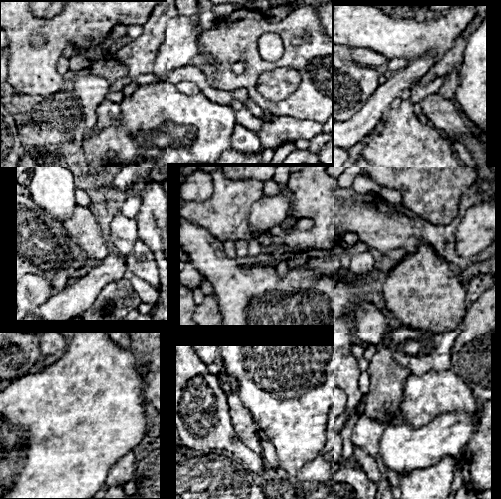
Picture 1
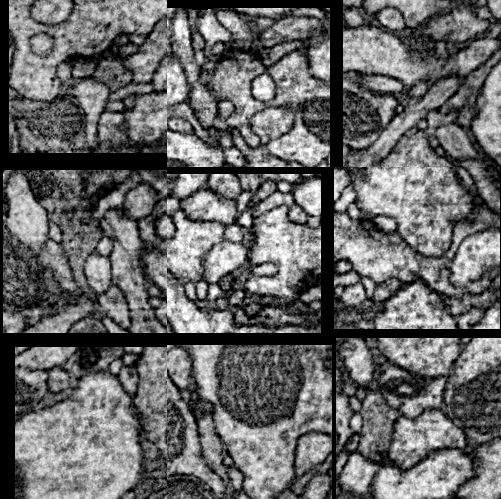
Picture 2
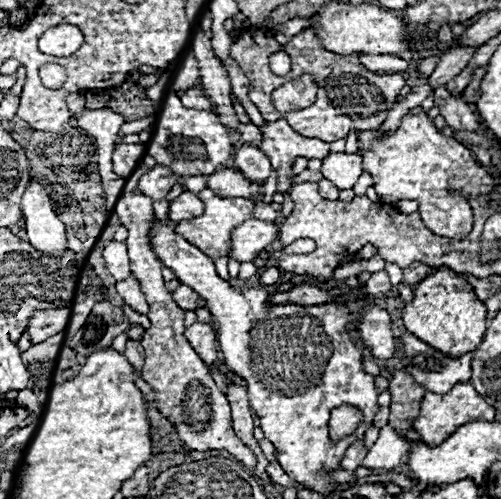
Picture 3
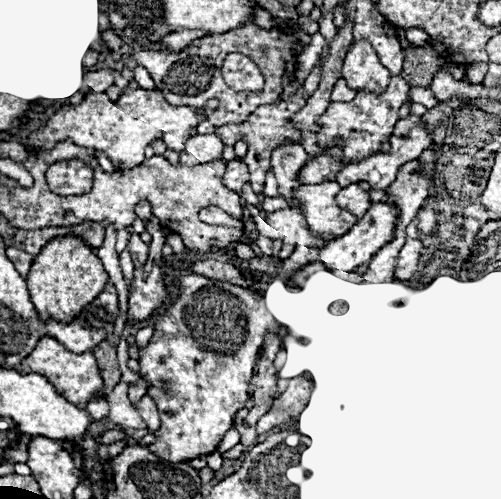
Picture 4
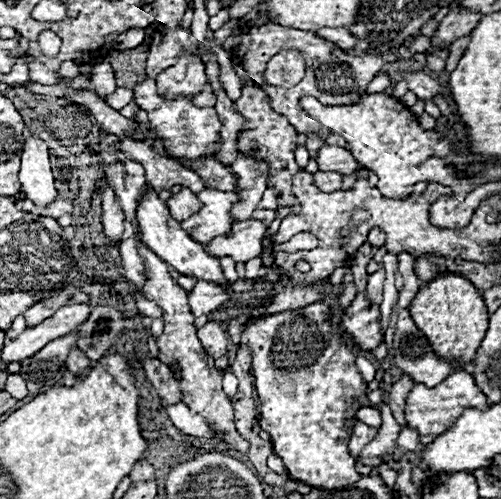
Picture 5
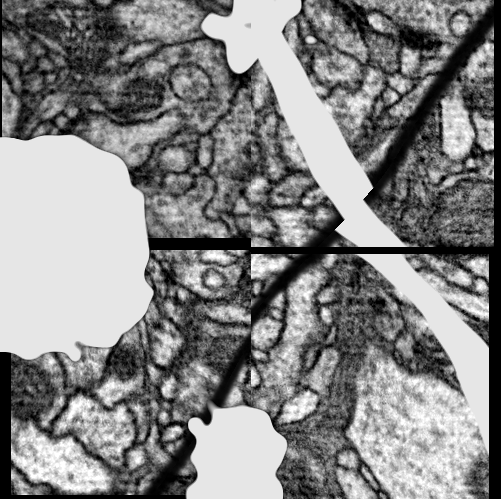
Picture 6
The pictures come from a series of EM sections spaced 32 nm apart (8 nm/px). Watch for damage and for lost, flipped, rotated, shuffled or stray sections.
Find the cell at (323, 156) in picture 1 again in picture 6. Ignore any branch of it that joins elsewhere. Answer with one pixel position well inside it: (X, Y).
(177, 158)

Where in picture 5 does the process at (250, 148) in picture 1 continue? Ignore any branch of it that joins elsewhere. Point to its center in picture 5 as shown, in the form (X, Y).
(252, 176)

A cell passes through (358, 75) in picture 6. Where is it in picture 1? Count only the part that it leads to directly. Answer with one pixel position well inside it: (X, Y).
(177, 49)

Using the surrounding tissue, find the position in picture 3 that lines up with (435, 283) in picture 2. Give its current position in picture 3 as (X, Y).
(460, 266)

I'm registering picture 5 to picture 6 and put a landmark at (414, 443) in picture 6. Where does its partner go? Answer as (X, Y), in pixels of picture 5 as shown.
(70, 453)

